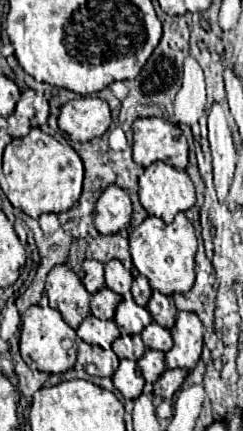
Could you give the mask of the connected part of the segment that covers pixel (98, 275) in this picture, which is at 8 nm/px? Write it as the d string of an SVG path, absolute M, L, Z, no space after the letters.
M85 260L81 270L79 270L79 278L83 282L83 286L87 288L89 294L95 294L97 290L101 290L105 286L105 278L103 278L103 264L97 260Z

